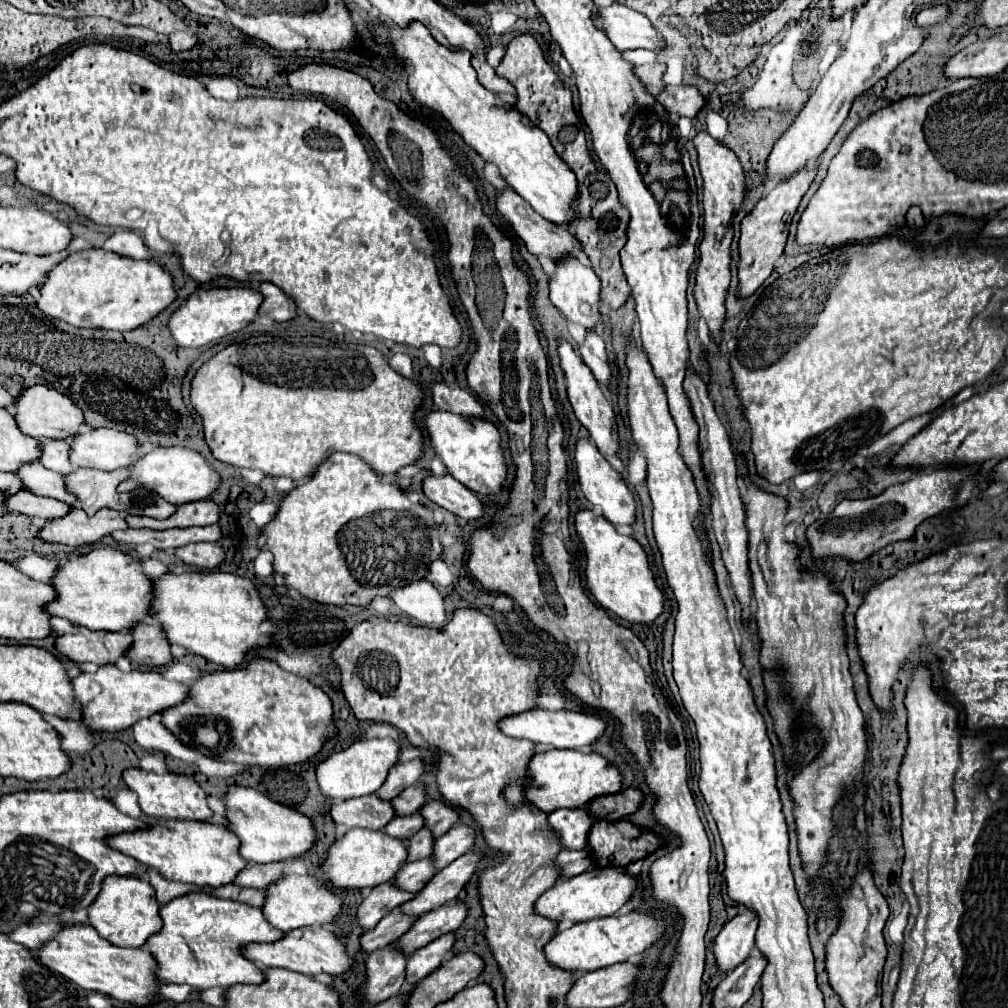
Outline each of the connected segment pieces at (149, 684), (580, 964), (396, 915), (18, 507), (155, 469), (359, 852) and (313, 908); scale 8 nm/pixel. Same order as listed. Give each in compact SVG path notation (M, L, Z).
M102 665L96 673L84 671L72 679L76 699L84 711L84 723L94 731L120 731L132 727L136 721L158 715L188 699L188 685L168 681L158 671L120 671L116 665Z
M626 913L626 915L610 915L602 919L590 919L584 923L574 923L574 927L566 931L558 931L556 937L546 945L546 957L552 965L570 969L576 973L590 973L602 967L610 967L616 963L624 963L634 955L642 955L644 949L652 947L662 939L666 931L666 923L660 917L652 917L646 913Z
M394 909L390 915L386 915L378 927L366 931L362 937L360 937L360 945L366 953L372 953L374 949L382 949L390 943L394 943L396 939L400 939L416 921L418 917L412 917L412 915L406 915L402 913L402 909Z
M30 491L26 493L16 493L14 497L6 499L6 507L10 507L16 513L24 513L30 517L40 517L40 519L60 519L66 517L72 511L72 505L54 501L50 497L40 497Z
M160 447L148 455L144 455L138 465L132 467L132 477L124 481L118 489L130 491L134 485L146 485L154 493L162 495L166 501L174 501L174 505L184 505L192 501L208 499L222 483L220 475L210 467L210 463L194 449L186 447Z
M350 829L344 839L338 839L322 865L322 871L328 875L332 885L340 889L362 889L362 887L376 887L380 883L392 881L406 863L408 847L402 839L390 837L384 831L370 831L370 829Z
M290 873L290 875L282 877L282 881L278 881L278 885L266 887L266 891L270 893L270 901L266 901L266 905L262 909L264 909L270 925L274 925L276 929L282 929L282 931L292 931L292 929L300 929L300 927L308 927L308 925L334 923L342 915L342 897L334 895L322 881L318 881L312 875L300 877L300 875Z

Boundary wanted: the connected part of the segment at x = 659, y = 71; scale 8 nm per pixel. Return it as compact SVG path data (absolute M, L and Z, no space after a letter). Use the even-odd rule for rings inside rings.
M646 63L646 65L640 65L634 69L638 79L646 85L646 89L654 95L662 93L664 91L664 83L662 83L662 75L666 71L666 65L662 63Z

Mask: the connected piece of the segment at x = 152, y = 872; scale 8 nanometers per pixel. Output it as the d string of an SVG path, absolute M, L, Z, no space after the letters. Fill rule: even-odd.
M148 869L144 879L154 887L156 899L158 899L160 905L166 905L168 901L172 901L172 899L176 899L176 897L180 897L180 895L186 895L186 893L190 893L190 891L198 891L198 887L164 879L156 869Z

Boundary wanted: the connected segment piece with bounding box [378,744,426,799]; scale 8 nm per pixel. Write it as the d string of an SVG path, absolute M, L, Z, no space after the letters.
M410 744L402 746L394 773L390 773L390 777L386 779L386 785L382 785L378 795L386 799L398 797L406 787L418 783L424 769L426 767L424 767L422 758L418 757L418 748Z

